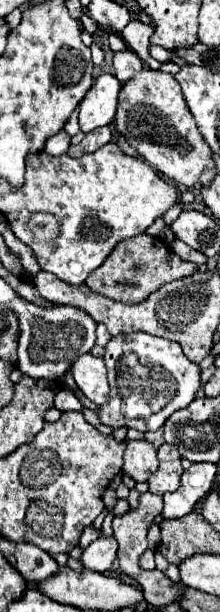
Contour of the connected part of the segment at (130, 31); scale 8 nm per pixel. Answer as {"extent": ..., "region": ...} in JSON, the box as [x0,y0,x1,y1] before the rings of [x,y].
{"extent":[121,17,161,69],"region":[[[133,17],[133,19],[129,21],[129,25],[121,31],[121,37],[125,39],[127,47],[129,47],[131,51],[135,51],[147,67],[159,69],[161,63],[155,61],[155,59],[149,55],[149,47],[151,47],[151,37],[153,37],[153,33],[155,33],[155,27],[153,27],[153,25],[143,23],[143,21],[139,21],[137,17]]]}

